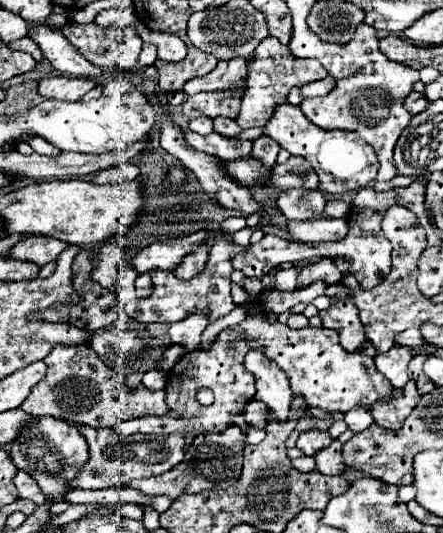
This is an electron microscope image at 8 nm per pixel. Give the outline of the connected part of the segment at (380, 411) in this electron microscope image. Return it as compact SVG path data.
M409 380L403 388L393 390L393 398L389 398L389 402L377 402L377 406L371 408L373 420L381 428L397 430L403 424L403 420L411 414L411 410L417 406L419 400L421 396L415 388L415 382Z

